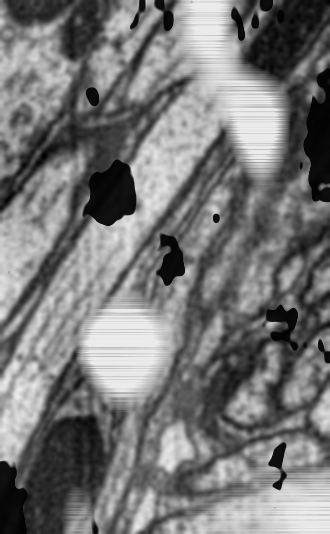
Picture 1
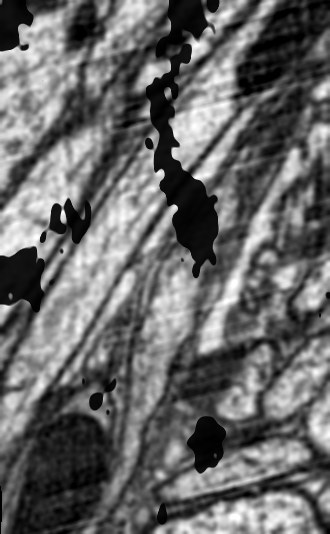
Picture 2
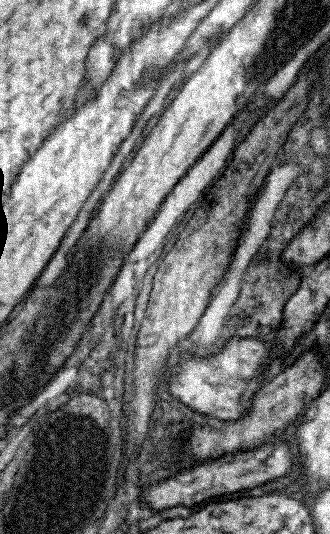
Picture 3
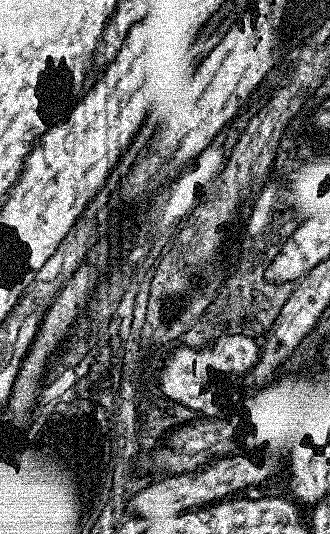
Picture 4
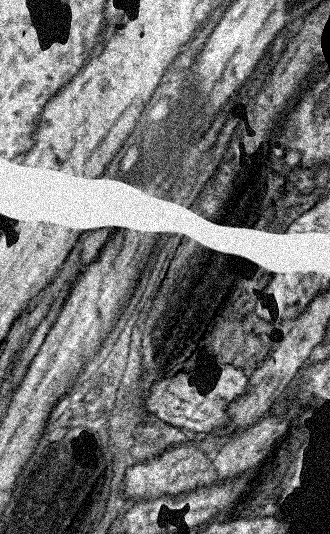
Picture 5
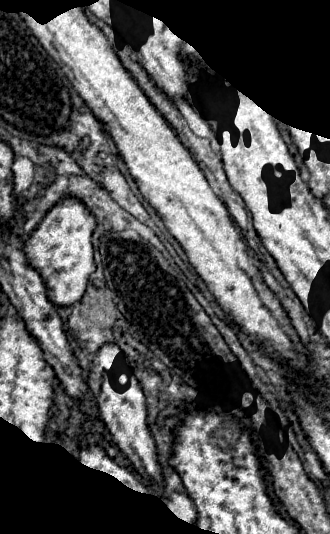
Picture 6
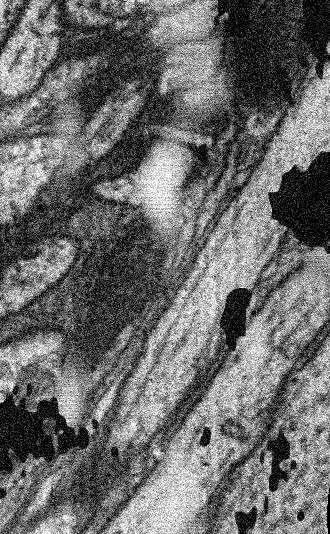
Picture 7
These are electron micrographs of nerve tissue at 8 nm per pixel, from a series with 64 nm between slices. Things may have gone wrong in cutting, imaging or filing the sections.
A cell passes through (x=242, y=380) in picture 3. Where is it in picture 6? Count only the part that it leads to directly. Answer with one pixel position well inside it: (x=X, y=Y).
(x=59, y=249)

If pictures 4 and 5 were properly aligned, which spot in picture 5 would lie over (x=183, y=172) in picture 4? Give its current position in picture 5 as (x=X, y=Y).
(x=184, y=163)

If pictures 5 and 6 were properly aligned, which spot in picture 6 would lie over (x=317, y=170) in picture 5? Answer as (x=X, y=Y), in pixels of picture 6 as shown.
(x=182, y=442)

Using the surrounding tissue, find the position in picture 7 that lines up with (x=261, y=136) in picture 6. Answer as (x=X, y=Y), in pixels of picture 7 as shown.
(x=324, y=299)

